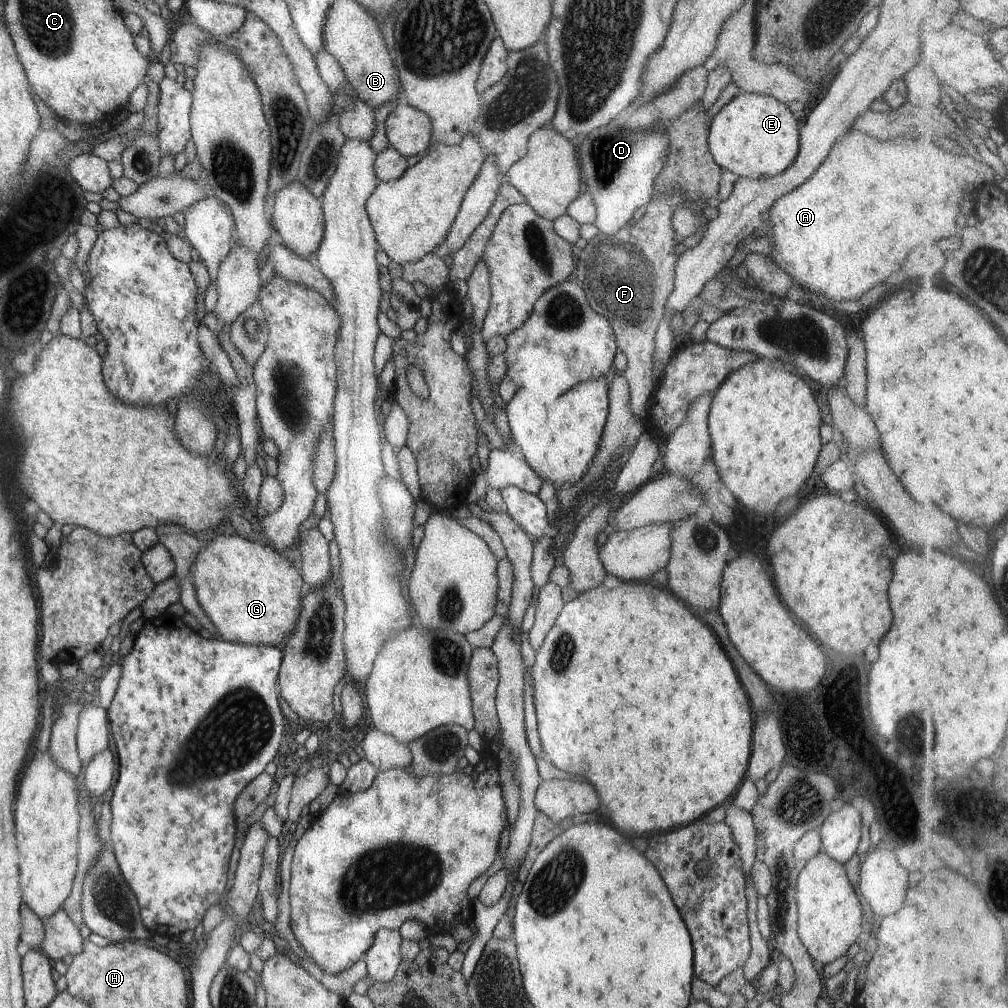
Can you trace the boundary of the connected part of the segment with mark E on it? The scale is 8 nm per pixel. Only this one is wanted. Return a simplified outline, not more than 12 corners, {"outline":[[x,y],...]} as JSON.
{"outline":[[738,93],[706,142],[722,170],[771,177],[799,150],[788,105]]}

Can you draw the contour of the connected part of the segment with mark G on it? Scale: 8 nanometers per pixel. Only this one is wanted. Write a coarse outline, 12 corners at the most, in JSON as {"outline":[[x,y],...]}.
{"outline":[[217,535],[190,574],[224,641],[281,648],[298,565]]}

